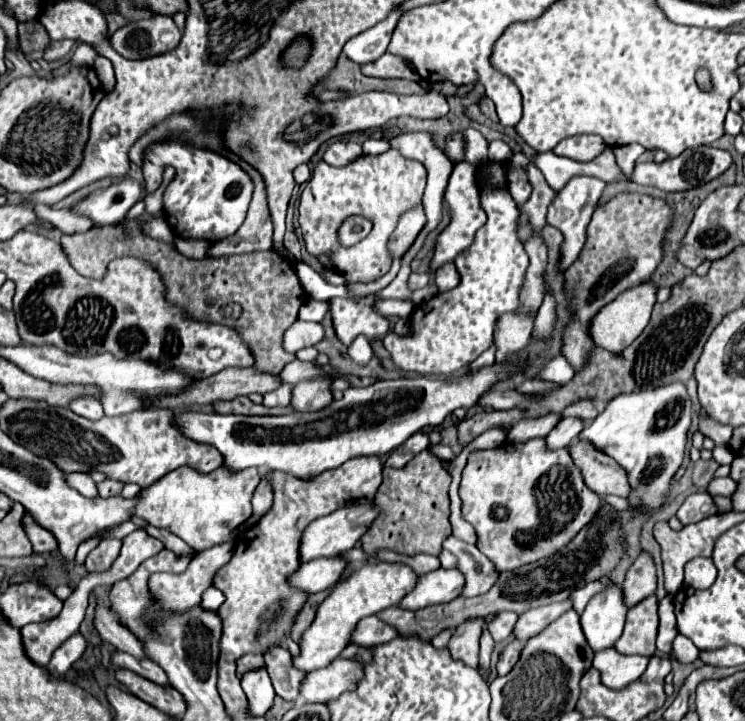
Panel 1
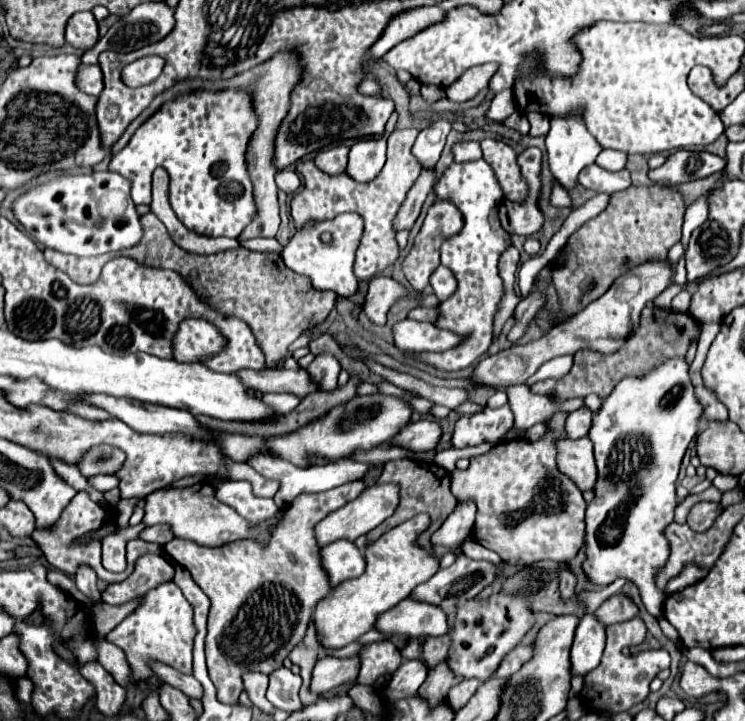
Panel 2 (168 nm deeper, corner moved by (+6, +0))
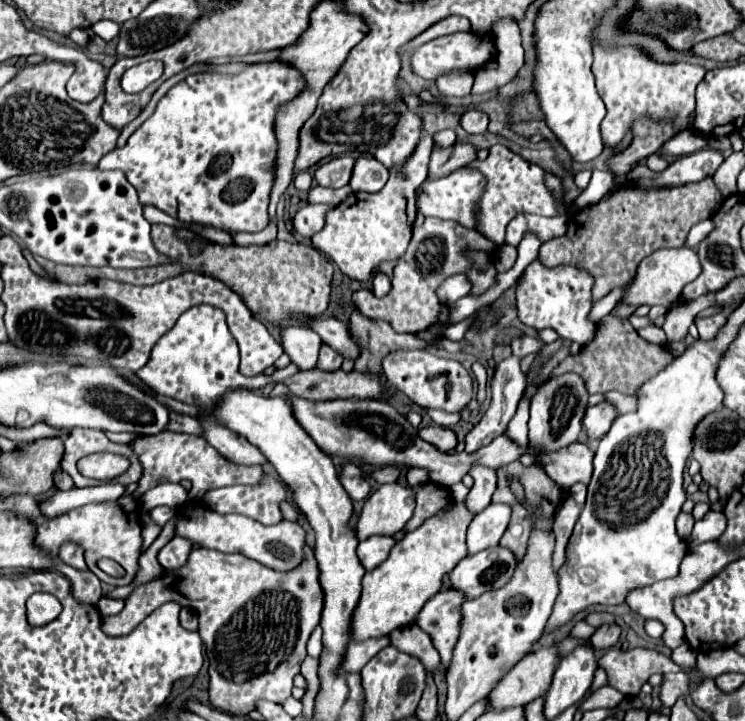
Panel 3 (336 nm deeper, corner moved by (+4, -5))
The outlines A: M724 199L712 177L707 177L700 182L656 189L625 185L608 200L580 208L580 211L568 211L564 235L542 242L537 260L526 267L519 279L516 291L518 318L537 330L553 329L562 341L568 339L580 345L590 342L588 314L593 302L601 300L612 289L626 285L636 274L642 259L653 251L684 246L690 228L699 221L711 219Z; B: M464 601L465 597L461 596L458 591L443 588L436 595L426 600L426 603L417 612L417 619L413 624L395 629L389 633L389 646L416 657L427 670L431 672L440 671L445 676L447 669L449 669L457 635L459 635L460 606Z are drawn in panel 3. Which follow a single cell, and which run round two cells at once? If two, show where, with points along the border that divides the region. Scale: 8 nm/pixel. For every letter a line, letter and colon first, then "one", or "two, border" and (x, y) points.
A: two, border (537, 259), (543, 266), (570, 264), (583, 268), (593, 278), (590, 290), (592, 302)
B: two, border (413, 623), (428, 635), (446, 670)

